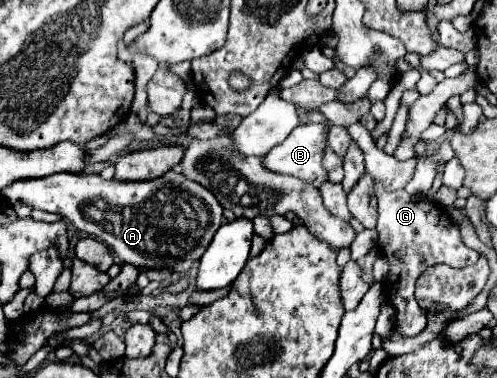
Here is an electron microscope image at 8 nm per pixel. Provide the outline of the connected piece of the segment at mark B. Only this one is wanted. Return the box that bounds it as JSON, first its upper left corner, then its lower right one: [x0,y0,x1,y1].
[263,124,327,186]

